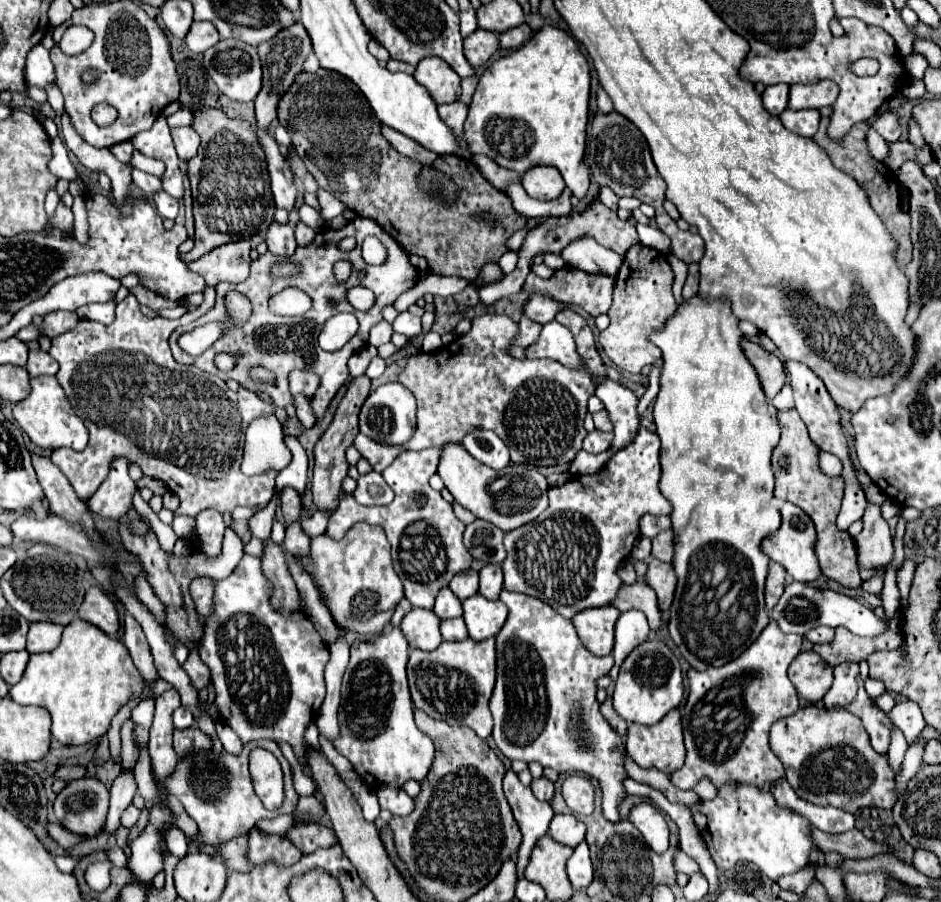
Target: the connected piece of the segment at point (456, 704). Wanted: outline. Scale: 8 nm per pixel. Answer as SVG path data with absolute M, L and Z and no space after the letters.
M495 639L485 641L443 641L435 651L421 651L413 649L407 663L407 675L409 675L409 687L413 695L413 703L417 709L425 711L433 719L447 721L451 725L465 725L471 727L481 739L487 739L493 729L493 717L489 711L489 699L495 687Z

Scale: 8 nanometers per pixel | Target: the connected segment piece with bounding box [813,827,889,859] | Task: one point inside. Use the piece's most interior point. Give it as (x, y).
(853, 844)

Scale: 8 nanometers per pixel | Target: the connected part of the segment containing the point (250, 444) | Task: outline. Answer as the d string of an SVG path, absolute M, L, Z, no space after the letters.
M275 413L253 419L247 427L241 471L247 475L281 471L289 461L291 451L283 441L283 427Z

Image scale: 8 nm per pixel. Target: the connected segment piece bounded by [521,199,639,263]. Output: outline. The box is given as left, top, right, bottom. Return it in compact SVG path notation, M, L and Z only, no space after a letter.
M593 199L593 203L583 213L565 215L565 217L559 217L559 219L547 219L545 223L531 229L527 233L527 237L525 237L525 241L523 241L521 253L523 253L523 257L527 257L527 263L529 263L539 253L561 253L563 247L567 247L571 241L575 241L575 239L579 239L583 235L595 237L603 247L619 253L621 257L627 253L627 247L631 247L631 243L639 243L637 231L635 231L635 227L631 223L621 221L615 211L607 209L599 199Z

